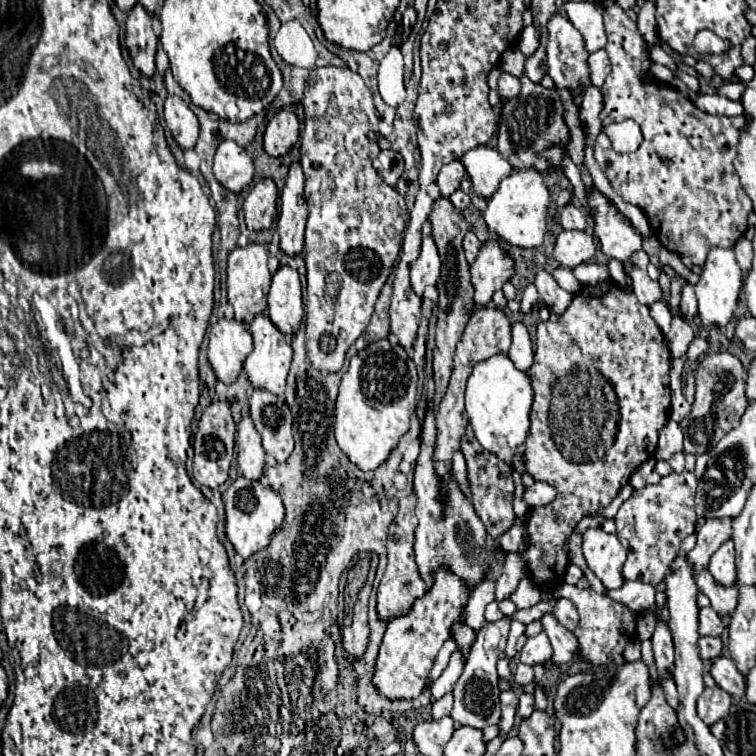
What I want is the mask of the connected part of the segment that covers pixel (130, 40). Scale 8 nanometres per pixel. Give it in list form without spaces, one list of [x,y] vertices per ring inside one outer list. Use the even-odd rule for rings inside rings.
[[[136,4],[126,18],[126,40],[124,40],[134,66],[148,78],[154,76],[154,56],[158,38],[152,30],[152,16]]]

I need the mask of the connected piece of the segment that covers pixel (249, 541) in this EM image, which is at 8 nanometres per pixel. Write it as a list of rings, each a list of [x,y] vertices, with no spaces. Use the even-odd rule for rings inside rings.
[[[236,478],[222,494],[222,500],[226,508],[226,538],[232,542],[236,554],[246,560],[252,554],[264,550],[284,520],[284,504],[280,496],[272,488],[264,488],[260,482]]]

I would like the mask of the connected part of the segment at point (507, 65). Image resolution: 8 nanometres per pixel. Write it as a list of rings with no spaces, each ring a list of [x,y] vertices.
[[[519,48],[507,49],[502,54],[500,68],[502,70],[508,70],[508,73],[513,76],[522,76],[525,59],[526,57],[521,53]]]

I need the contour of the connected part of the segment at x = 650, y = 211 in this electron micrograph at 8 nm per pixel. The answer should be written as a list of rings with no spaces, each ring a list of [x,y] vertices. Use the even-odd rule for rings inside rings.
[[[606,8],[604,10],[604,28],[606,28],[606,52],[612,64],[612,72],[606,76],[602,84],[602,96],[604,106],[600,112],[602,126],[606,128],[610,120],[622,122],[628,118],[634,118],[640,124],[640,130],[644,134],[642,144],[636,152],[630,154],[618,154],[610,146],[610,138],[600,132],[594,144],[594,158],[600,164],[602,172],[618,192],[618,196],[634,206],[638,206],[654,232],[654,236],[660,240],[660,244],[676,252],[678,256],[692,258],[694,264],[704,264],[706,254],[712,246],[732,248],[738,238],[744,236],[748,224],[748,214],[752,212],[752,200],[746,196],[746,192],[740,186],[738,174],[734,172],[732,160],[736,156],[736,144],[738,134],[746,126],[746,116],[712,116],[708,112],[702,112],[694,106],[692,100],[682,96],[676,88],[662,82],[650,82],[646,78],[640,78],[642,70],[650,68],[650,60],[644,54],[644,40],[638,34],[636,24],[628,18],[628,14],[622,8]]]

